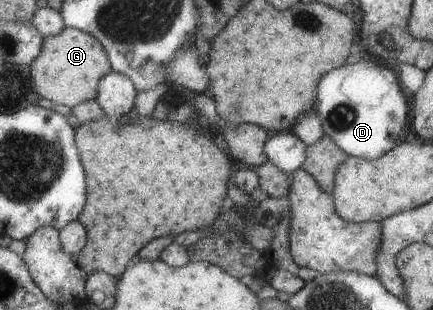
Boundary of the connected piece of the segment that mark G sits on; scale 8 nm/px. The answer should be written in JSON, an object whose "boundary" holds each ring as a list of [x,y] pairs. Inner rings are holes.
{"boundary":[[[64,27],[55,36],[43,38],[38,57],[29,65],[34,91],[58,105],[70,108],[95,99],[99,79],[111,70],[106,49],[95,36],[76,28]]]}

